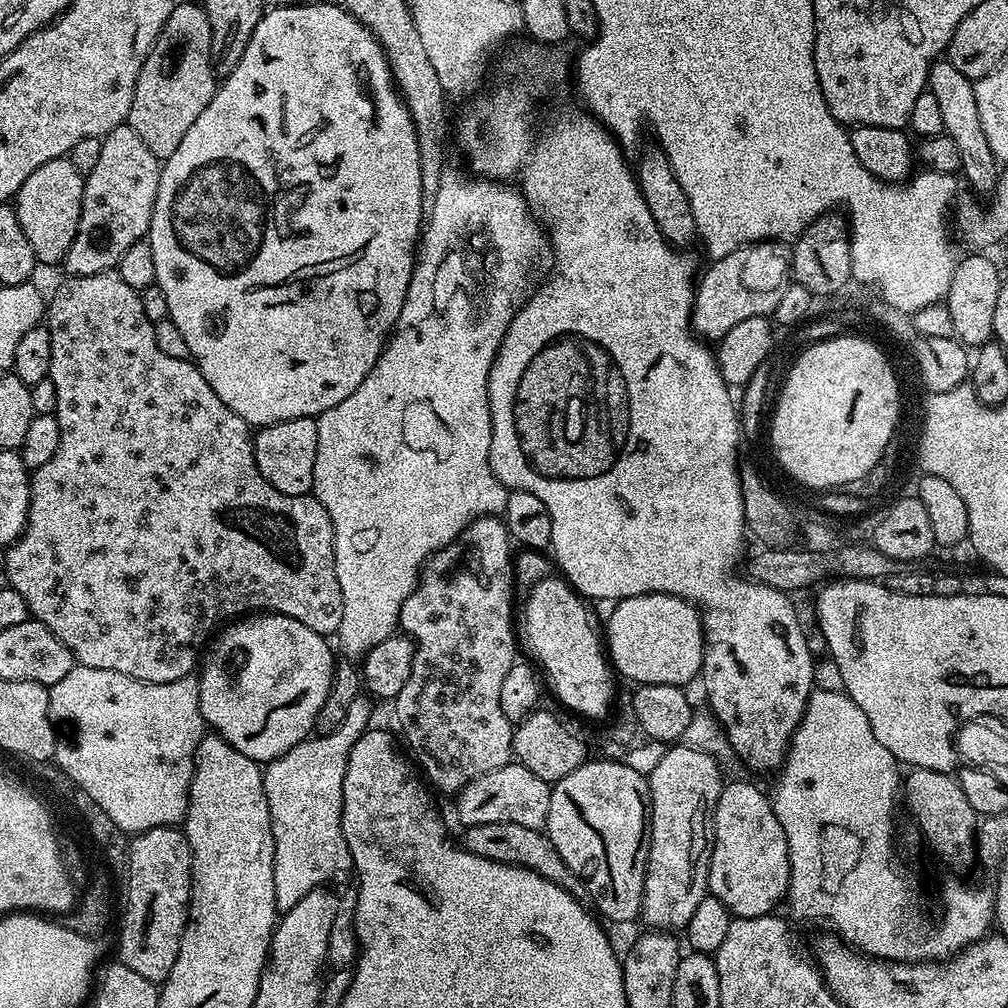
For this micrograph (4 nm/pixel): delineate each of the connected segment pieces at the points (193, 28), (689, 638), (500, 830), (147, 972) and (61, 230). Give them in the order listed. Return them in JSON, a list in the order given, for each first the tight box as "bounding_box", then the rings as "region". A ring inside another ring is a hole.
[{"bounding_box":[126,3,218,162],"region":[[[177,3],[176,9],[166,18],[154,46],[148,52],[146,62],[138,74],[138,82],[134,90],[134,102],[128,111],[126,123],[132,127],[134,134],[146,142],[150,154],[154,154],[161,162],[170,158],[174,150],[182,142],[186,130],[198,122],[198,114],[206,110],[206,106],[214,98],[218,87],[218,77],[212,68],[212,55],[210,54],[210,18],[199,3]]]},{"bounding_box":[606,594,704,686],"region":[[[638,594],[634,598],[626,598],[625,600],[617,600],[611,605],[612,613],[608,616],[608,636],[606,632],[606,652],[610,657],[610,664],[617,673],[620,672],[628,680],[633,680],[633,685],[639,686],[642,684],[678,684],[688,686],[692,679],[701,675],[704,667],[704,627],[700,621],[700,613],[695,604],[688,600],[683,600],[677,596],[670,594]]]},{"bounding_box":[462,822,585,898],"region":[[[490,822],[486,826],[468,828],[465,833],[462,841],[465,852],[472,852],[499,864],[513,864],[526,870],[534,870],[542,874],[542,878],[550,878],[550,882],[562,886],[571,896],[580,898],[585,895],[584,884],[568,869],[566,862],[562,862],[562,854],[554,850],[554,842],[550,842],[550,838],[541,829],[514,826],[514,822]]]},{"bounding_box":[118,826,192,986],"region":[[[158,826],[145,832],[135,833],[128,845],[126,870],[128,870],[128,889],[124,892],[124,917],[120,920],[120,956],[118,956],[118,960],[119,963],[130,966],[130,970],[134,970],[134,974],[146,978],[151,984],[160,986],[163,985],[164,979],[170,974],[170,970],[174,970],[174,962],[178,962],[178,950],[182,946],[182,934],[184,933],[184,927],[188,924],[188,906],[192,903],[192,851],[190,850],[188,835],[184,833],[183,827]]]},{"bounding_box":[14,158,84,265],"region":[[[68,158],[51,160],[38,166],[38,170],[34,170],[34,174],[30,174],[30,178],[26,178],[17,190],[14,207],[18,222],[22,222],[22,230],[30,246],[34,246],[34,254],[41,265],[59,265],[70,250],[82,214],[83,197],[84,176]]]}]

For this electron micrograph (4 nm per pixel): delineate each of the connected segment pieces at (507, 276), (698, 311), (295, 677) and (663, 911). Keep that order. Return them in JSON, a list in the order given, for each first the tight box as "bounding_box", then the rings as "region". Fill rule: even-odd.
[{"bounding_box":[311,170,550,658],"region":[[[445,170],[442,182],[438,186],[438,198],[434,198],[434,214],[426,218],[422,228],[422,239],[414,257],[410,286],[406,290],[406,302],[402,302],[402,310],[398,314],[398,322],[388,343],[384,345],[378,362],[366,374],[362,386],[350,394],[338,406],[330,406],[316,420],[318,426],[318,458],[314,462],[314,482],[311,495],[316,497],[322,506],[326,506],[326,514],[330,514],[330,522],[334,526],[334,550],[336,551],[336,573],[338,586],[342,590],[342,622],[338,639],[352,658],[363,657],[375,644],[397,631],[400,622],[402,602],[416,588],[416,581],[428,559],[458,538],[458,534],[470,521],[478,516],[494,516],[503,513],[508,501],[509,489],[494,474],[488,459],[490,458],[490,402],[488,401],[488,375],[496,361],[496,355],[504,336],[508,333],[510,322],[516,316],[530,295],[528,288],[528,259],[532,252],[547,253],[550,240],[539,220],[532,215],[524,194],[519,187],[508,182],[493,182],[487,178],[471,178],[467,180],[460,172]]]},{"bounding_box":[692,240,790,342],"region":[[[774,240],[747,244],[730,254],[715,257],[711,263],[699,277],[696,302],[692,305],[692,329],[708,342],[718,342],[730,326],[738,326],[746,318],[771,317],[782,299],[782,289],[790,283],[789,249]]]},{"bounding_box":[198,612,334,762],"region":[[[280,612],[248,614],[243,618],[237,619],[235,622],[229,623],[227,626],[221,627],[215,633],[211,643],[207,645],[206,655],[203,657],[202,663],[198,668],[200,713],[202,714],[205,725],[215,735],[221,736],[226,742],[230,742],[230,746],[234,746],[234,750],[238,750],[238,754],[246,754],[246,758],[257,762],[276,760],[282,754],[290,751],[294,746],[301,744],[303,740],[309,739],[310,733],[316,727],[318,710],[322,710],[322,702],[326,702],[326,694],[330,694],[334,659],[332,660],[332,652],[328,649],[328,643],[329,641],[325,637],[320,636],[314,630],[310,630],[310,626],[302,626],[302,622],[298,622],[289,616],[283,616]]]},{"bounding_box":[639,742,722,929],"region":[[[680,742],[664,751],[658,766],[647,775],[650,831],[639,919],[645,920],[649,929],[687,929],[698,902],[709,895],[714,814],[722,787],[716,764],[717,757]]]}]

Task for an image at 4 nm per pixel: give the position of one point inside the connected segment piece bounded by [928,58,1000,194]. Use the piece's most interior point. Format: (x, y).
(955, 93)

